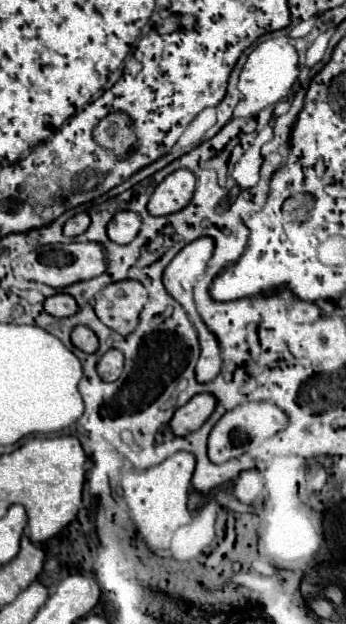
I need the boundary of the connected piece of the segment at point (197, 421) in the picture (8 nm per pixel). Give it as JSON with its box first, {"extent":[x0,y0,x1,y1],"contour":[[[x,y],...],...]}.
{"extent":[170,392,216,436],"contour":[[[208,392],[196,394],[190,402],[186,402],[182,408],[176,410],[176,414],[170,422],[174,428],[174,434],[186,436],[186,434],[198,430],[208,420],[208,416],[214,412],[214,408],[216,408],[216,398],[212,394],[208,394]]]}

